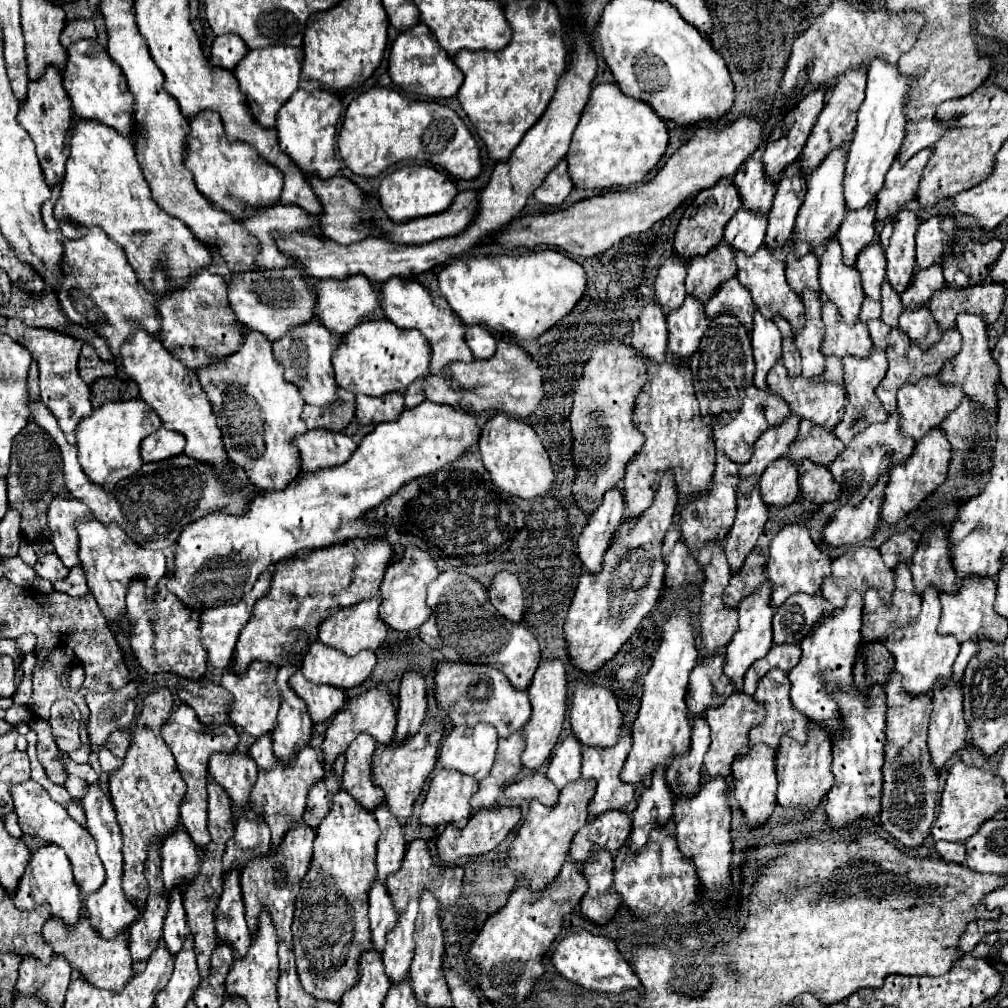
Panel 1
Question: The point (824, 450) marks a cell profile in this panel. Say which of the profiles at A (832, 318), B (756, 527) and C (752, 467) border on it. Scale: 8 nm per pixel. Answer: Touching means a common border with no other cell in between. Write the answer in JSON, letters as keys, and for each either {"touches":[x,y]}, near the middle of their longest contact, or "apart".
{"A":"apart","B":"apart","C":{"touches":[795,437]}}

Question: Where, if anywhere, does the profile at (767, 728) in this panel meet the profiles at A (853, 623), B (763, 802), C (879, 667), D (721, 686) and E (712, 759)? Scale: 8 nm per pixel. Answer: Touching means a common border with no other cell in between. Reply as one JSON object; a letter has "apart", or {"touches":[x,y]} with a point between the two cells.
{"A":{"touches":[792,702]},"B":{"touches":[764,743]},"C":"apart","D":"apart","E":{"touches":[760,722]}}

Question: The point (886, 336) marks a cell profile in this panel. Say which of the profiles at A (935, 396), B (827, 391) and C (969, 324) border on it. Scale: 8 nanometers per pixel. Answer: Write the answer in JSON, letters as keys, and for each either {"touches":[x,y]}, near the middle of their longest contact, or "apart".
{"A":"apart","B":"apart","C":"apart"}

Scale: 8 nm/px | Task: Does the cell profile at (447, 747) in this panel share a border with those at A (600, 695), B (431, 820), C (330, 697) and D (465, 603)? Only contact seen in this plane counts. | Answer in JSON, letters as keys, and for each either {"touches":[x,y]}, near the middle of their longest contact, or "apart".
{"A":"apart","B":{"touches":[461,772]},"C":"apart","D":"apart"}

